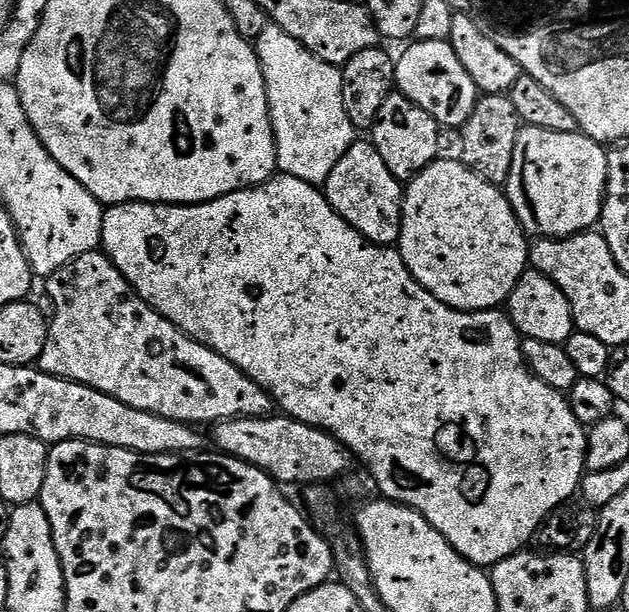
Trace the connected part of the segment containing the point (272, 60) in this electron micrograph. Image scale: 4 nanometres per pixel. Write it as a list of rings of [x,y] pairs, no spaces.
[[[268,26],[261,38],[254,41],[254,45],[265,78],[271,125],[275,131],[275,149],[279,159],[278,171],[284,176],[301,178],[301,182],[326,185],[329,174],[333,174],[333,166],[341,162],[351,144],[357,140],[357,130],[353,122],[349,122],[349,114],[345,114],[342,71],[336,65],[319,60],[309,50],[305,50],[305,46],[297,42],[297,38],[289,38],[285,30],[274,26]]]

